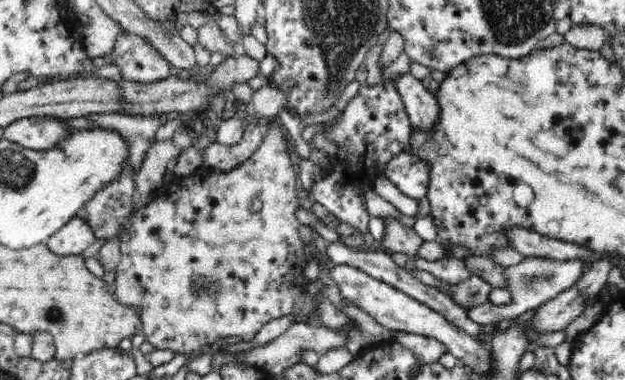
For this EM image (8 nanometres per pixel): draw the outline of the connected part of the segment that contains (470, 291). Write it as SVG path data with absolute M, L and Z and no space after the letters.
M470 274L462 283L449 284L441 281L437 291L449 295L459 307L465 310L478 307L489 301L488 296L492 286L481 276Z

